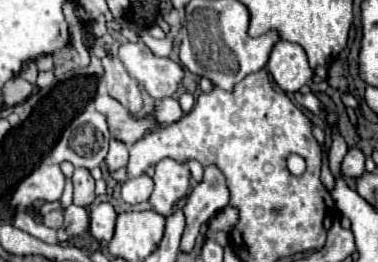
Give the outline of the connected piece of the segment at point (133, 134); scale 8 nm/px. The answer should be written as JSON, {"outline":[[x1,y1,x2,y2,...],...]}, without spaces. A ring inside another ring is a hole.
{"outline":[[99,96,95,98,95,110,101,112,107,118,107,126,111,132,113,140,119,140,123,144,133,144,137,142,151,126,155,126,155,118,141,118,135,120,133,116,129,116,129,112,125,112,125,108,113,100,111,96]]}

